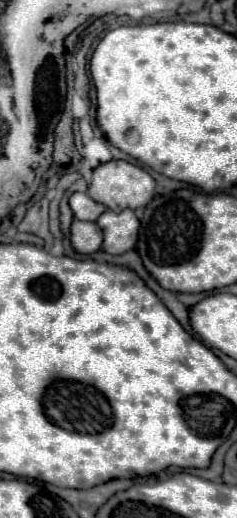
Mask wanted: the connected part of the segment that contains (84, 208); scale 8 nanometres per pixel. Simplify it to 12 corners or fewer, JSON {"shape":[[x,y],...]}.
{"shape":[[82,192],[72,194],[70,208],[76,220],[92,220],[104,204]]}

